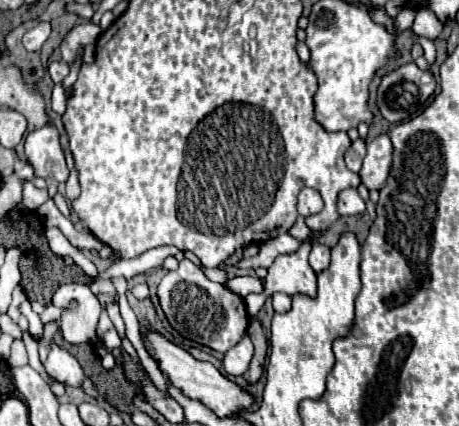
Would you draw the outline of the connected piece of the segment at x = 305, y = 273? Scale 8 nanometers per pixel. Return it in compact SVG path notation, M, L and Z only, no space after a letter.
M305 240L297 252L281 254L269 266L269 274L265 278L265 294L273 296L275 292L283 292L289 296L307 294L315 296L317 282L315 272L307 260L309 240Z

